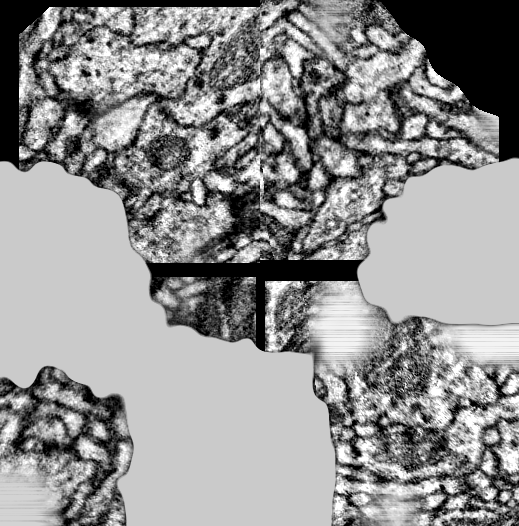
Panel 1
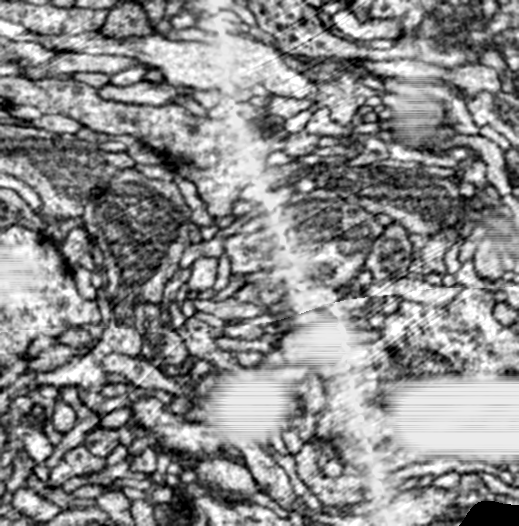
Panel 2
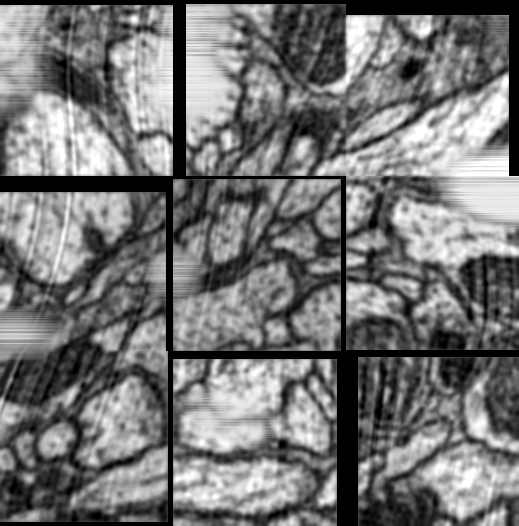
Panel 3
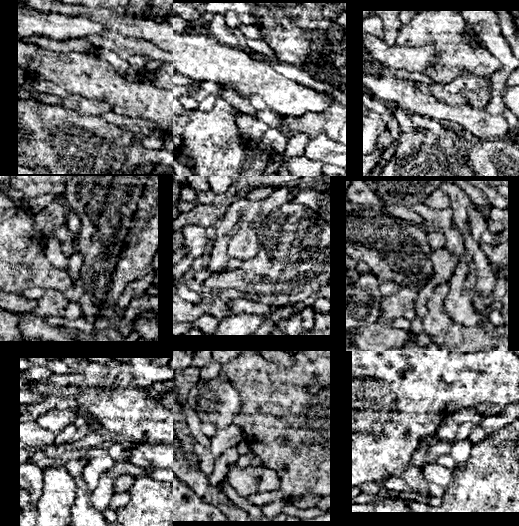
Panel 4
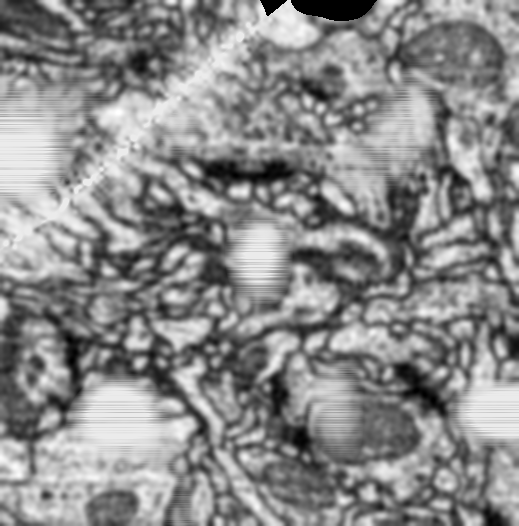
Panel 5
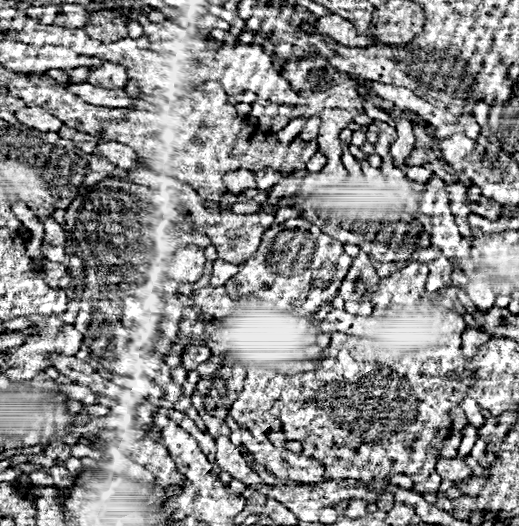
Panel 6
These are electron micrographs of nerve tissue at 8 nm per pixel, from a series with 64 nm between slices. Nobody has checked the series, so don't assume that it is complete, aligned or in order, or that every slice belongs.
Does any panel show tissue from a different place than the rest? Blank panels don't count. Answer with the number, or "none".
3

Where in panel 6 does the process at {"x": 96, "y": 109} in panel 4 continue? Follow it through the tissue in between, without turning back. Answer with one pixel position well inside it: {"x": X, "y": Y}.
{"x": 37, "y": 118}

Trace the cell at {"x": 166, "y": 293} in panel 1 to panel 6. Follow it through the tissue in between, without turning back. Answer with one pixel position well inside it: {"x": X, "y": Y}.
{"x": 247, "y": 207}

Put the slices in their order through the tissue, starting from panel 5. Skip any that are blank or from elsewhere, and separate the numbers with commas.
5, 1, 6, 2, 4

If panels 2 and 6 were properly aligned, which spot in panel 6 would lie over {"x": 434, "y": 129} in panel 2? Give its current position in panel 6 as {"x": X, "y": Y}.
{"x": 410, "y": 162}

